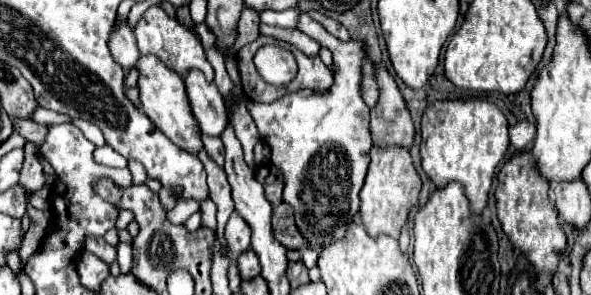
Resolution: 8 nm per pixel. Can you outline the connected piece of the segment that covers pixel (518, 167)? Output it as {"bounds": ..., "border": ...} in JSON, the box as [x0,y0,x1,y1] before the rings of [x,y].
{"bounds":[495,151,567,275],"border":[[[531,151],[515,153],[501,167],[497,175],[495,199],[497,199],[499,221],[513,247],[521,249],[527,255],[537,273],[549,271],[553,275],[559,259],[563,259],[563,253],[567,249],[567,239],[565,231],[559,225],[557,209],[553,209],[553,203],[549,201],[549,183],[541,177]]]}

